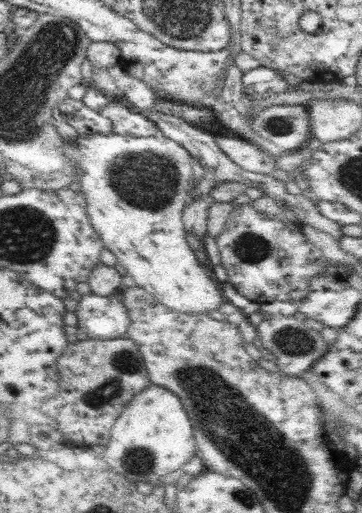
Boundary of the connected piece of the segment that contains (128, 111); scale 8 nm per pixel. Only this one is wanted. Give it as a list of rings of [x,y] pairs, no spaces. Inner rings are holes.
[[[118,94],[98,101],[99,113],[113,120],[118,135],[152,136],[159,131],[158,125],[148,115],[132,109],[132,104]]]

